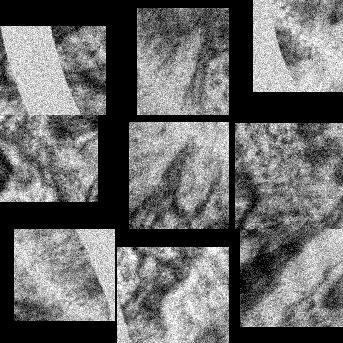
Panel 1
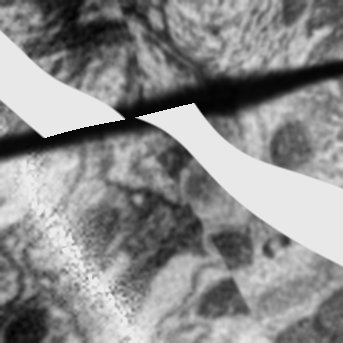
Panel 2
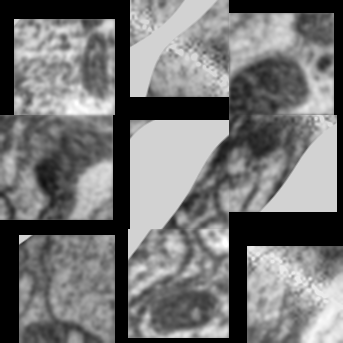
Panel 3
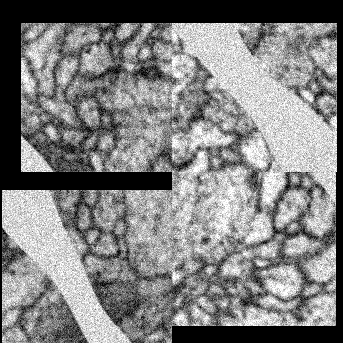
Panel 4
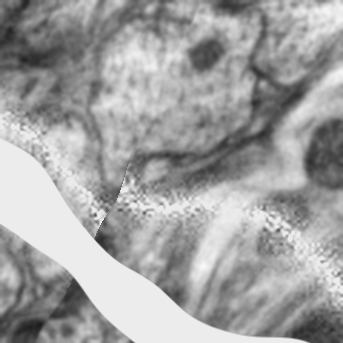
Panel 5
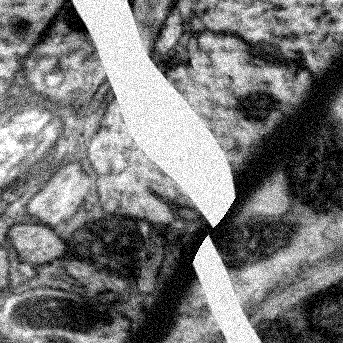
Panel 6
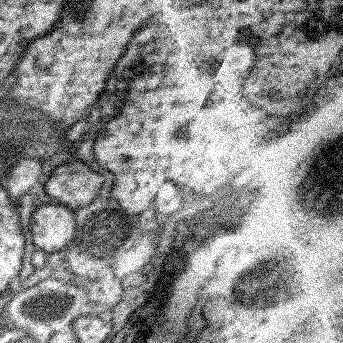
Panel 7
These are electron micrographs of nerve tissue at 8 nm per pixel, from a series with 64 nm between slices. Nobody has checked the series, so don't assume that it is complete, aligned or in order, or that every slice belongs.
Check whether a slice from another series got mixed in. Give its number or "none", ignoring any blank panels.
4

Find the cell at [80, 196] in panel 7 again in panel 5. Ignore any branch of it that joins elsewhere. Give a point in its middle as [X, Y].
[67, 144]

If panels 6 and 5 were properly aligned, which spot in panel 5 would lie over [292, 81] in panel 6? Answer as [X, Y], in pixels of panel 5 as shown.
[245, 24]

